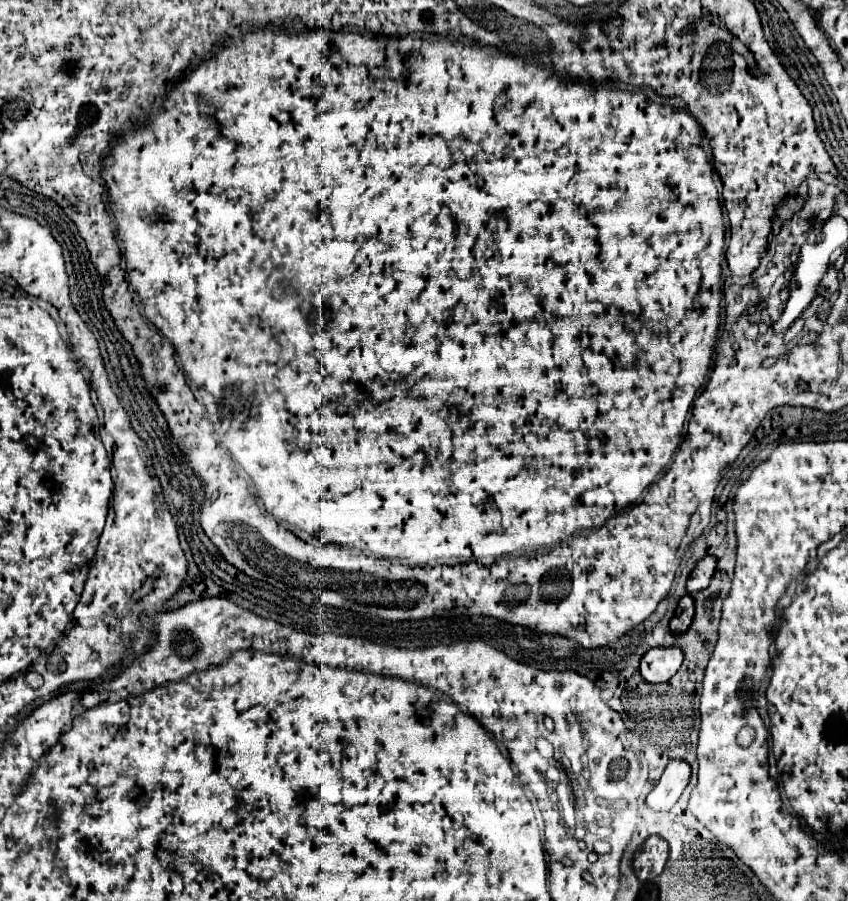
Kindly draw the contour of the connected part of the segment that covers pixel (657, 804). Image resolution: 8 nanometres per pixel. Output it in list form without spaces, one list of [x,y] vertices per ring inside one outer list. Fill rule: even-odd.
[[[670,759],[670,763],[664,769],[660,781],[656,783],[656,787],[646,797],[648,807],[658,809],[658,811],[670,809],[678,801],[678,797],[682,795],[682,789],[686,787],[688,777],[690,777],[688,761],[684,761],[684,759]]]

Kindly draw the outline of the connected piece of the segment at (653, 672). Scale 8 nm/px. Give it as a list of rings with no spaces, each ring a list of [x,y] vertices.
[[[654,647],[640,661],[640,673],[648,683],[668,681],[682,665],[684,653],[680,647]]]

